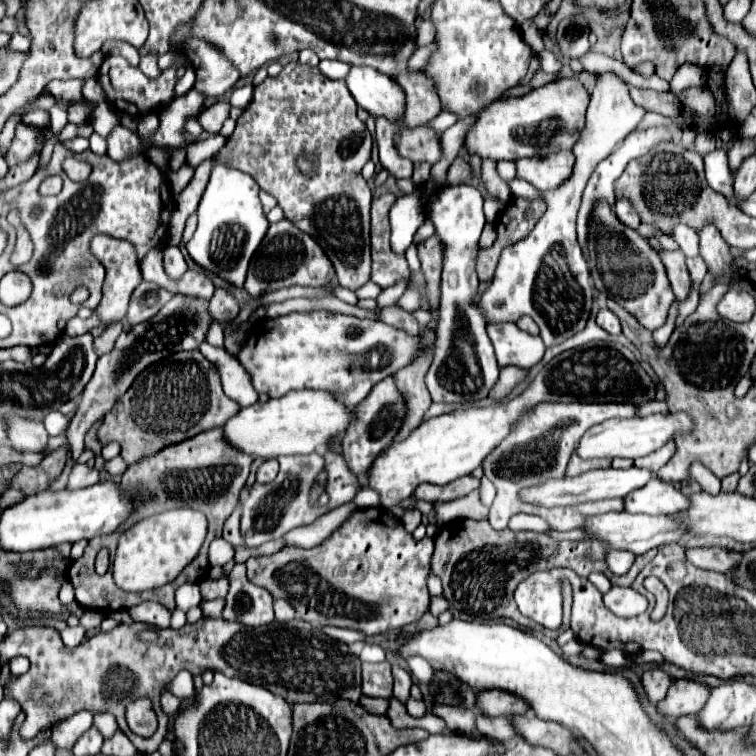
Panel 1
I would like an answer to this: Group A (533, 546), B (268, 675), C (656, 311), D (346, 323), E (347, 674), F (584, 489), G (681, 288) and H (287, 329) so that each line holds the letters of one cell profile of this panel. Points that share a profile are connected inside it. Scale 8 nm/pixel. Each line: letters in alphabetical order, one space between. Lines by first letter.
A
B E
C
D H
F
G

